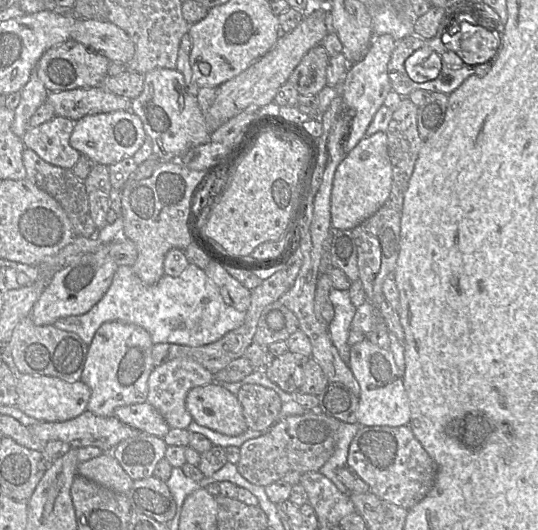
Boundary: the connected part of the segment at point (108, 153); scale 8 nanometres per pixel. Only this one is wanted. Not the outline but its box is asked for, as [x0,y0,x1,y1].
[70,110,146,166]

